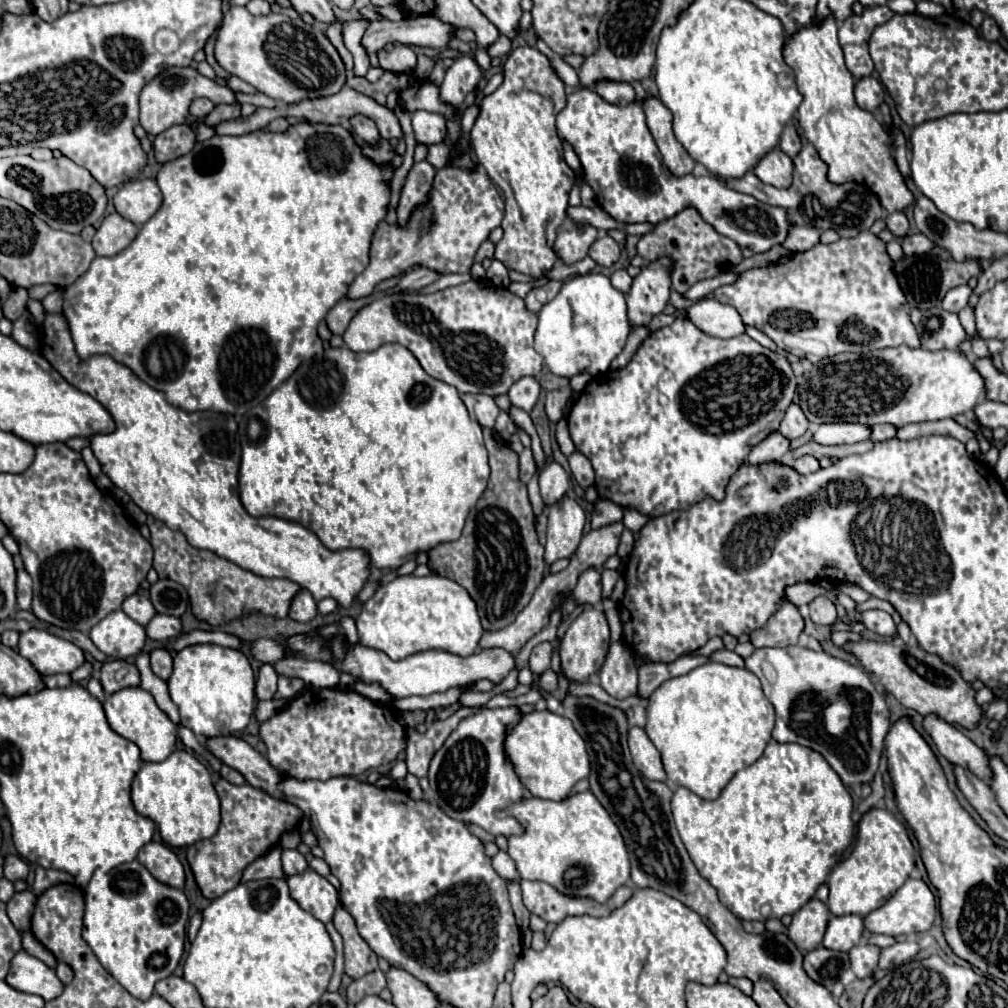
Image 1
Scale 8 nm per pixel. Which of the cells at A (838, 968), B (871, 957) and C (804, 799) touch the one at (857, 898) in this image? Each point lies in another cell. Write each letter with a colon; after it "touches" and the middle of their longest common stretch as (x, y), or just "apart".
A: apart
B: apart
C: touches (831, 871)

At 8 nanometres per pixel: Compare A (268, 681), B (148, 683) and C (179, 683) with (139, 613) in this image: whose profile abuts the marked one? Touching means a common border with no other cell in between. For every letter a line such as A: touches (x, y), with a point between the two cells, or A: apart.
A: apart
B: apart
C: apart

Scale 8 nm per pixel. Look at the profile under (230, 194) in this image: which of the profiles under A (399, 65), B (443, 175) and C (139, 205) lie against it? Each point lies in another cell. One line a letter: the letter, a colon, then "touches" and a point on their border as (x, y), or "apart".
A: apart
B: touches (369, 256)
C: touches (160, 204)

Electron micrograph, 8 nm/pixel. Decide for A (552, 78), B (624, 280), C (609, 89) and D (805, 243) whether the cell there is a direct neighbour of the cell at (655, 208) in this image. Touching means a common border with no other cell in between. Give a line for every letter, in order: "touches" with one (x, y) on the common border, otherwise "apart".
A: touches (556, 118)
B: apart
C: touches (612, 103)
D: touches (786, 234)

